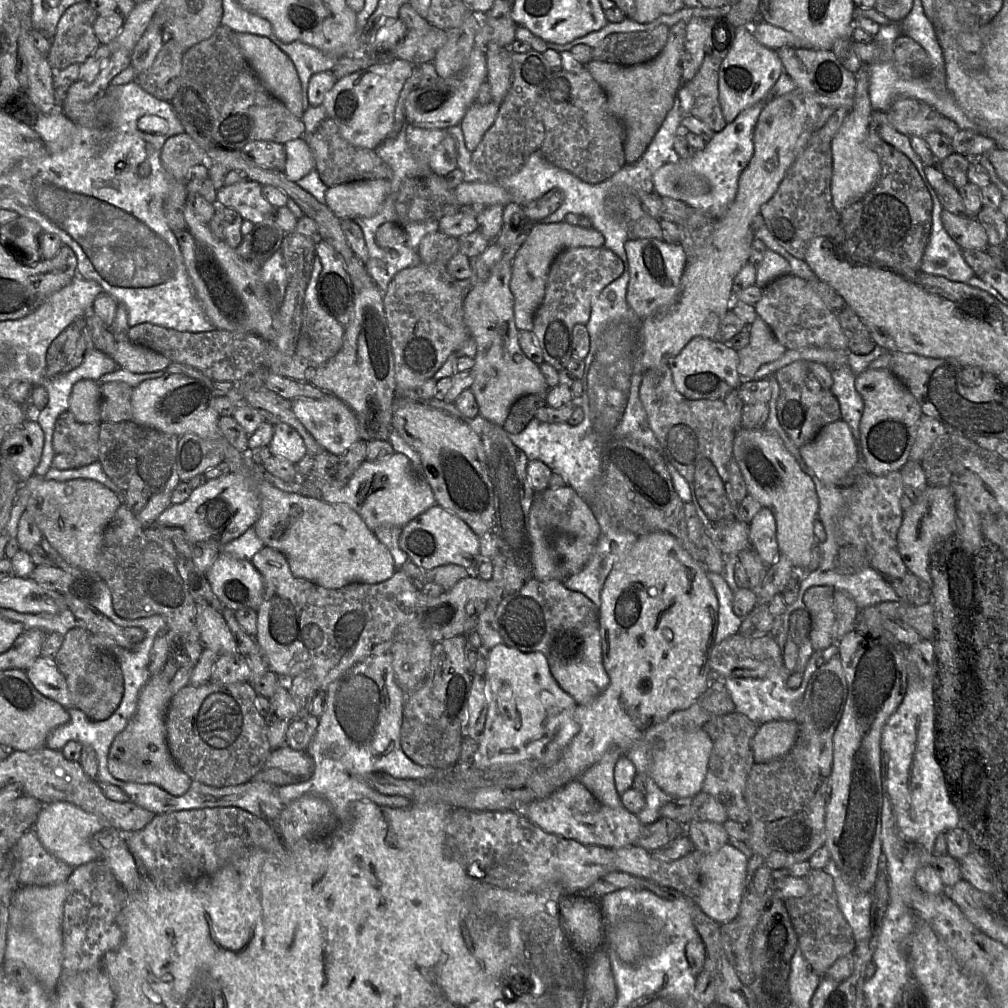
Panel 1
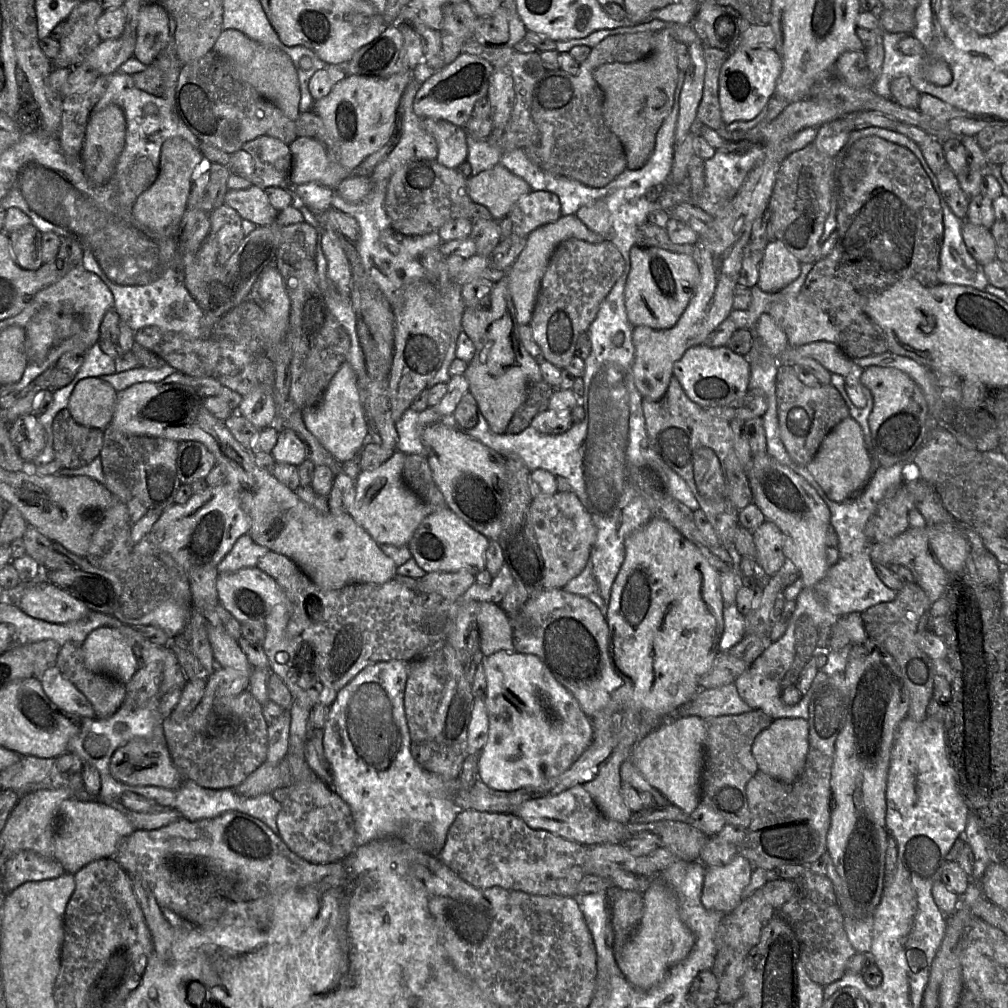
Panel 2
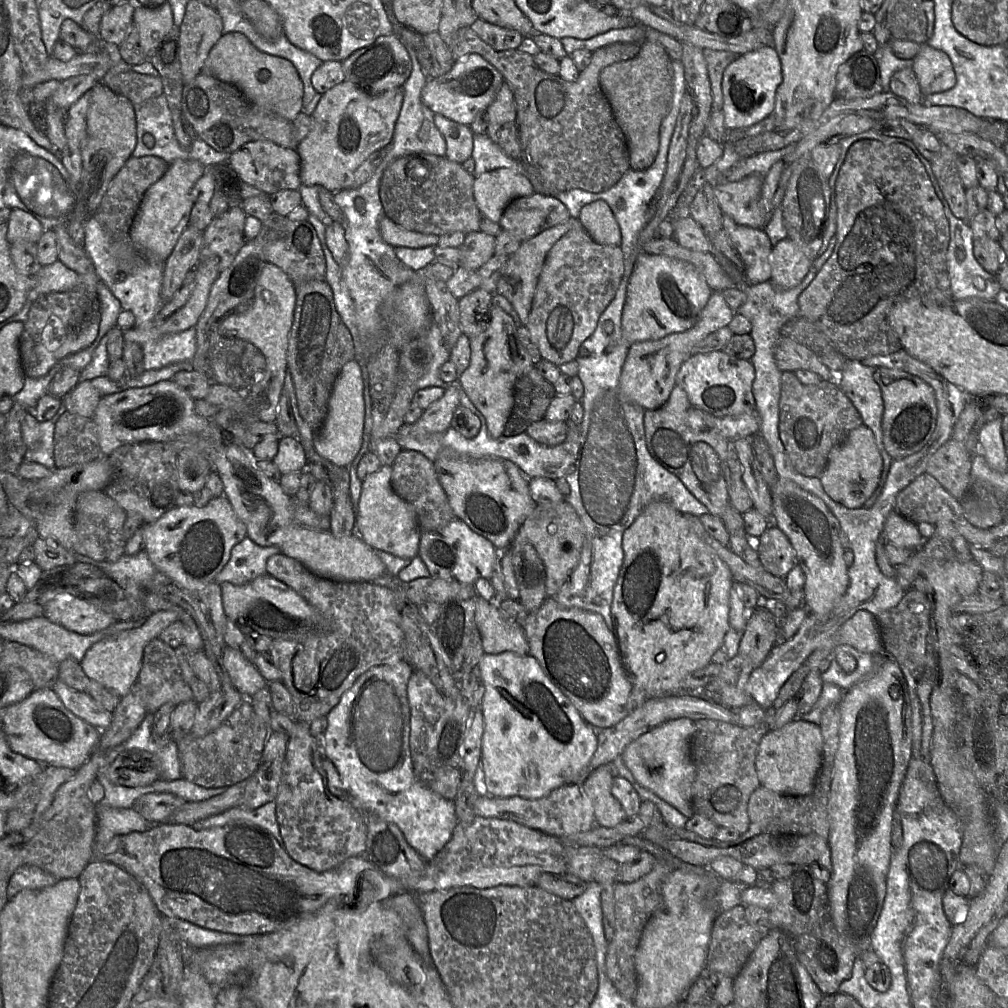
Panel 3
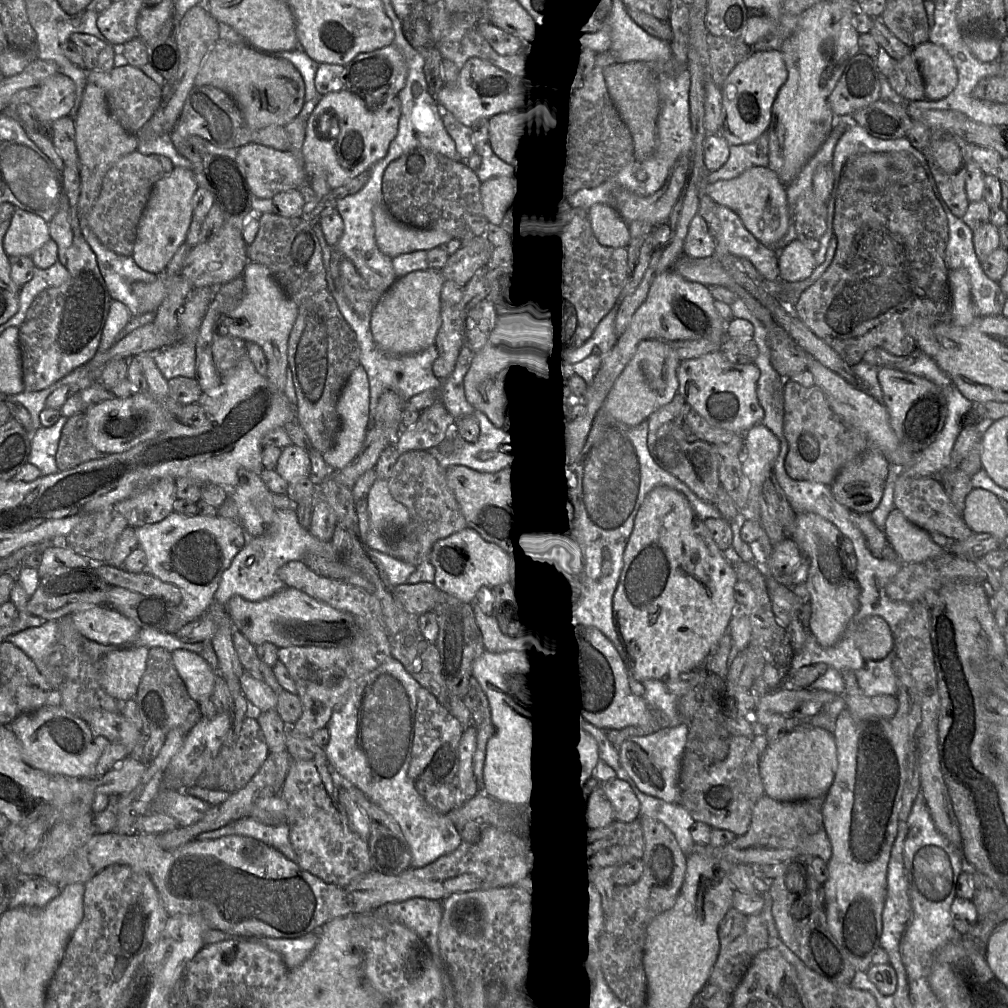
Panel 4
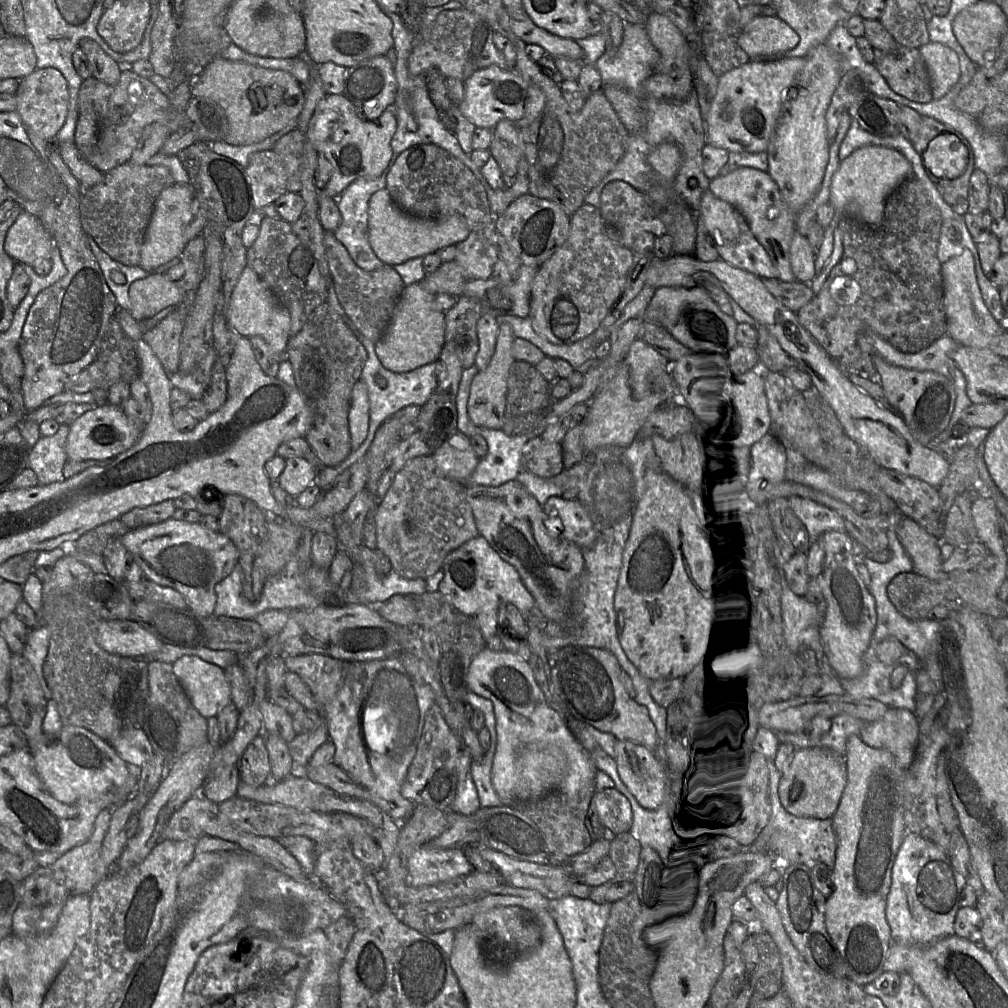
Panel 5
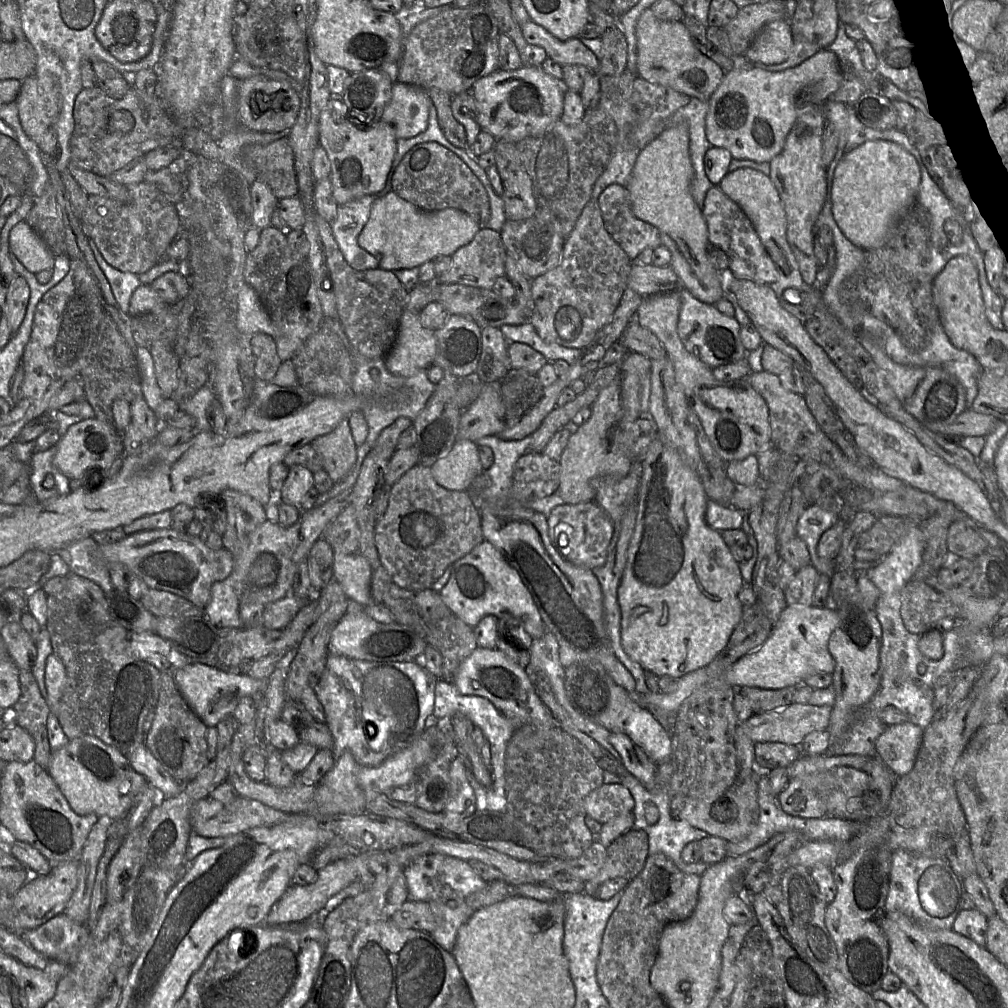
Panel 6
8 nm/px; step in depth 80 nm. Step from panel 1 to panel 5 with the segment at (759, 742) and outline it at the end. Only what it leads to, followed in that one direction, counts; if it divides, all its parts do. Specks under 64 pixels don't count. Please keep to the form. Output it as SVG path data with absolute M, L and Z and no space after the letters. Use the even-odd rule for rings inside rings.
M796 748L786 761L778 785L782 807L795 816L831 818L839 804L847 780L843 754L829 749Z

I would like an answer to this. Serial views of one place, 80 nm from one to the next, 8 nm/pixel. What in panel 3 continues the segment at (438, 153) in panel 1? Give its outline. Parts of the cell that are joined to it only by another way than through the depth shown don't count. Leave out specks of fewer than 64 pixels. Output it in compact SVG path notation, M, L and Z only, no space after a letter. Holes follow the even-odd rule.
M435 114L434 123L445 138L445 157L451 161L464 163L473 152L473 131L470 126L457 123L441 114Z

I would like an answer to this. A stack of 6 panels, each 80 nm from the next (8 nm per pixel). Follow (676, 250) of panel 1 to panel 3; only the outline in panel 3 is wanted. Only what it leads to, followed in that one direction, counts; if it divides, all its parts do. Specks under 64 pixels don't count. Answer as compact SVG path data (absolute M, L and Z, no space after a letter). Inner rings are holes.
M638 253L627 284L622 313L625 342L630 348L636 342L657 340L692 328L711 293L704 277L692 264L663 255Z

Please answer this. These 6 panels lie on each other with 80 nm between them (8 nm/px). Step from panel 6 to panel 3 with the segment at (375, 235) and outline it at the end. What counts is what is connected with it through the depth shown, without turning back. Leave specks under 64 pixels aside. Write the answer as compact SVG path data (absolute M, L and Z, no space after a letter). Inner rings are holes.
M386 215L379 221L379 228L383 240L389 245L396 247L423 248L438 246L439 236L411 231L396 224Z

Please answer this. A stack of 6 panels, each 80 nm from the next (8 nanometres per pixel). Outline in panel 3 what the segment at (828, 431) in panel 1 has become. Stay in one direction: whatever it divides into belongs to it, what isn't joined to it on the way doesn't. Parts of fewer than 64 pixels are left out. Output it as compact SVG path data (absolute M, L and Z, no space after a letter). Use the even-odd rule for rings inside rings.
M864 424L851 430L843 443L830 453L819 479L826 494L847 508L861 508L879 486L883 459L872 431Z

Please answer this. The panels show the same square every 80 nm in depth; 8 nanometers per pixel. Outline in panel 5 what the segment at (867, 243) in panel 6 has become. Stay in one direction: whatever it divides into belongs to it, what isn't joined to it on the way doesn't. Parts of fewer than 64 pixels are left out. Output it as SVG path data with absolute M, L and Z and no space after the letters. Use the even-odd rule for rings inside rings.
M877 145L860 147L839 162L831 181L830 201L841 217L876 228L883 222L887 198L912 172L912 164L896 149Z

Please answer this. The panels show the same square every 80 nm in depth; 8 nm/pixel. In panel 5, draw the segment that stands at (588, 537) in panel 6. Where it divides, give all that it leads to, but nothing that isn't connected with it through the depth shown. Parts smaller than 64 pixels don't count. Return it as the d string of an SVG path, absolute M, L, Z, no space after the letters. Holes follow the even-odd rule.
M552 496L543 505L543 512L551 536L572 541L582 549L594 544L597 529L579 501Z

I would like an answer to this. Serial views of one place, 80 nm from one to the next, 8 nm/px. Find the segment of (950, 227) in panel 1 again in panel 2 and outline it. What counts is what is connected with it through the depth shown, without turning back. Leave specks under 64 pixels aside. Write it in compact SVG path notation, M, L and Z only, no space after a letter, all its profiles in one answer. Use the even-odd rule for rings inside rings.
M963 220L962 236L967 251L979 264L984 266L997 258L996 242L990 230Z

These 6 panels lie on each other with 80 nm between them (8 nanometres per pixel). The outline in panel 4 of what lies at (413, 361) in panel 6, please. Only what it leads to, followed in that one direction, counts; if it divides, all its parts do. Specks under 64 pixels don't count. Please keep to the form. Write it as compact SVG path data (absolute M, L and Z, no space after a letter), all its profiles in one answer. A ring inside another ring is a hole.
M428 268L398 278L383 294L371 317L374 341L383 352L409 355L436 344L442 323L441 293L445 282L442 270Z

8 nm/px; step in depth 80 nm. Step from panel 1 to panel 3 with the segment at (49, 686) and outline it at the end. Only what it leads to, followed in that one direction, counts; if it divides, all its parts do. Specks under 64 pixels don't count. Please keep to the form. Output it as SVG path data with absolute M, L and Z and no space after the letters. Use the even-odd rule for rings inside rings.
M57 680L51 689L64 706L78 718L99 730L106 730L111 726L112 712L102 708L92 697L70 688L60 680Z

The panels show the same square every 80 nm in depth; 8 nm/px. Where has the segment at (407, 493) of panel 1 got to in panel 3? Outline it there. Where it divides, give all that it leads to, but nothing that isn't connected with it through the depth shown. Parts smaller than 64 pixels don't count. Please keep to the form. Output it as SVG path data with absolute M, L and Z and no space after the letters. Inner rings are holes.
M382 466L377 472L369 475L362 481L362 491L356 512L356 528L361 539L374 548L388 552L400 558L413 559L418 555L420 542L420 529L414 507L400 496L391 486L392 466Z

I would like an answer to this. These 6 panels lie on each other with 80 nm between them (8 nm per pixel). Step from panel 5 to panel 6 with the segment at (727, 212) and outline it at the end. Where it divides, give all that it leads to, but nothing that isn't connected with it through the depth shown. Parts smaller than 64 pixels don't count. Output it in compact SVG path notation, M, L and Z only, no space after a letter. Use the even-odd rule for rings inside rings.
M712 186L706 193L701 209L707 223L710 244L725 251L730 260L729 269L736 277L769 285L777 281L778 271L774 261L761 242L752 222L736 202L718 186Z

